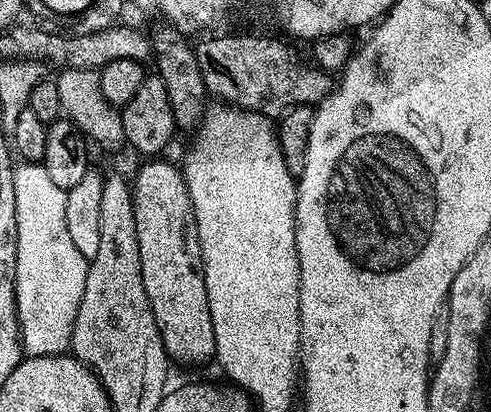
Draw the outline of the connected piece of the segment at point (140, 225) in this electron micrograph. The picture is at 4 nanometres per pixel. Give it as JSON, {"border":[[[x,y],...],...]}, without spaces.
{"border":[[[152,158],[136,172],[136,181],[131,181],[132,201],[134,202],[134,222],[136,223],[136,233],[138,234],[138,254],[140,255],[140,265],[142,266],[142,286],[146,286],[146,298],[150,302],[150,310],[154,314],[154,322],[158,322],[158,330],[162,334],[164,348],[168,351],[169,361],[180,364],[200,364],[203,360],[211,361],[216,355],[214,346],[214,322],[210,318],[210,298],[206,294],[206,278],[204,277],[204,263],[202,262],[202,246],[198,238],[198,222],[194,218],[194,206],[190,202],[188,187],[184,181],[183,171],[172,164],[167,164],[164,158]]]}

